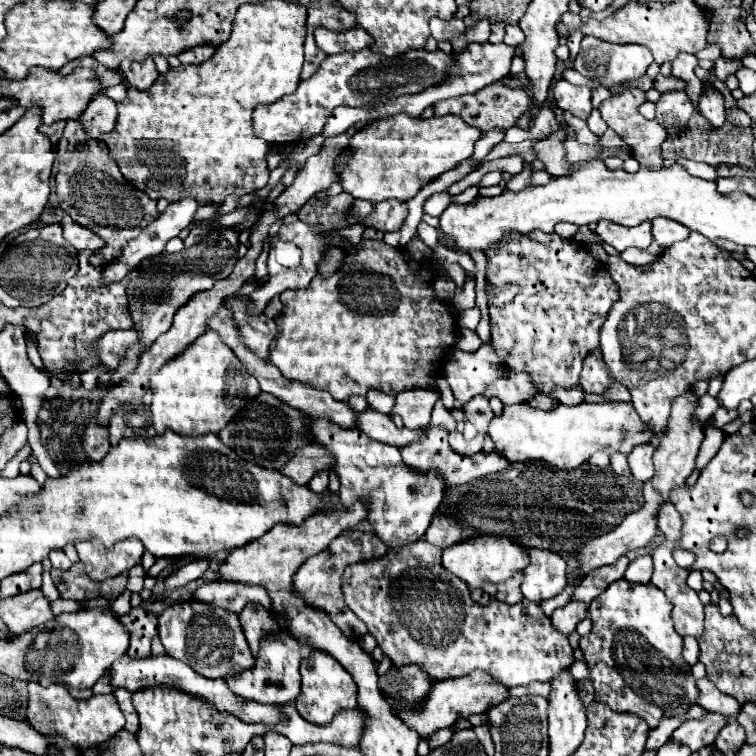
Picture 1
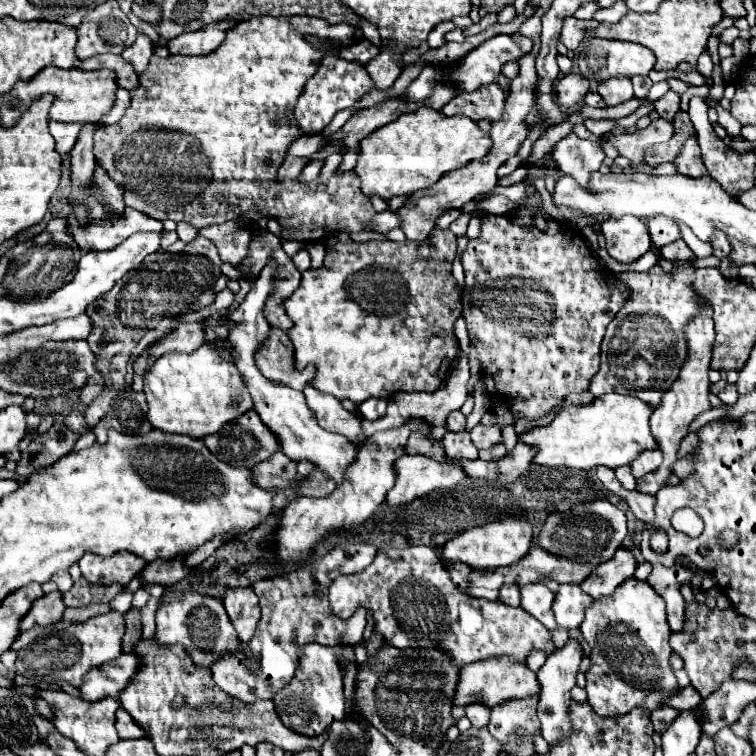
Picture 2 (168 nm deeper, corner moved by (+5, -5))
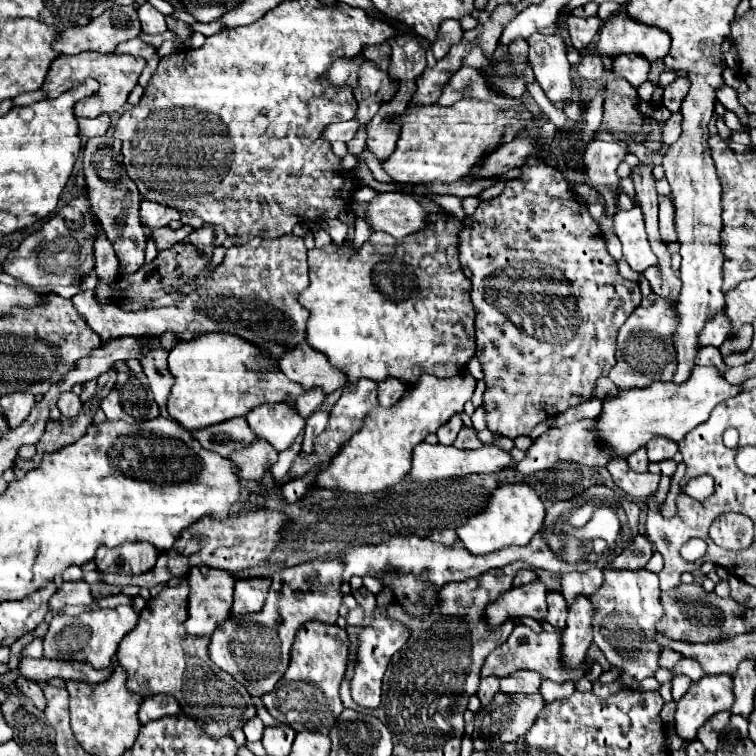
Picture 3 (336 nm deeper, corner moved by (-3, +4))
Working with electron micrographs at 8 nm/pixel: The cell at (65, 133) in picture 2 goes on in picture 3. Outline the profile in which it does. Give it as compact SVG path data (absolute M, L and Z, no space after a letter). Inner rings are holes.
M108 114L96 116L96 118L78 118L78 128L80 128L82 138L102 136L110 128L110 124L112 124L112 120L110 120Z

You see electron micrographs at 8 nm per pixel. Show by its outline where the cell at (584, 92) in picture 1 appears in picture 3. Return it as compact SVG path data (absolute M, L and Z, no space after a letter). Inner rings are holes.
M584 56L584 58L580 60L580 64L576 66L576 70L578 70L578 74L580 74L582 78L600 80L602 74L604 74L604 64L602 64L602 60L596 58L596 56Z

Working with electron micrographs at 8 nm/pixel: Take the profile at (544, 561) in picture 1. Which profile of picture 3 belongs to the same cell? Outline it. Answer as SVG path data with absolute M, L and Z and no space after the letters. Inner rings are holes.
M546 592L548 600L548 616L546 622L550 622L556 628L566 628L566 616L568 616L568 606L562 598L560 592Z

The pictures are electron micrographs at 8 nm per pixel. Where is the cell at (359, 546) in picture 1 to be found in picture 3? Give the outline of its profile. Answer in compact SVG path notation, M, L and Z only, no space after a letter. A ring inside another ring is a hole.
M328 556L324 560L310 560L292 568L284 568L272 576L272 586L268 600L264 608L256 616L248 616L248 620L236 620L234 616L228 618L220 628L212 634L210 642L210 656L216 666L220 666L224 672L234 676L240 684L246 686L246 690L252 696L262 698L264 694L272 692L276 682L284 676L284 672L290 666L290 652L296 638L296 632L310 620L318 620L324 624L336 624L338 620L338 606L340 606L340 584L342 584L342 572L344 572L344 560L340 556Z

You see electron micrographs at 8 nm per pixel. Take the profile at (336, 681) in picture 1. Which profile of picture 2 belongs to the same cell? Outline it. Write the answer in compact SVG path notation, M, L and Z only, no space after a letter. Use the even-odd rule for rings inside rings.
M308 643L300 649L300 665L294 679L276 693L272 699L280 721L294 733L316 737L324 733L332 721L344 719L344 667L342 661L354 661L354 647L324 647L320 643Z

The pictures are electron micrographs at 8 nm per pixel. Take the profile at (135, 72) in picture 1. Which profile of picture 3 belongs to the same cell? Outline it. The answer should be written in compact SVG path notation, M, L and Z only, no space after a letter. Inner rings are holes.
M148 2L138 8L138 18L142 24L142 34L158 36L166 32L166 16L160 14L156 8L152 8Z

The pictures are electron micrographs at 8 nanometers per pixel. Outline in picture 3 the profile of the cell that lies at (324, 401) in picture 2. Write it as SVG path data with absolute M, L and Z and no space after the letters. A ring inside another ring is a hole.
M226 332L200 334L194 340L178 342L168 354L168 370L174 376L174 386L172 386L170 396L168 396L168 414L174 420L178 420L180 426L184 426L188 430L200 430L200 428L220 424L220 422L234 418L234 416L246 416L254 406L268 404L268 402L294 402L296 412L300 412L300 416L304 416L304 418L312 416L324 404L326 392L322 388L306 390L302 384L288 380L276 366L270 366L262 358L258 358L258 360L256 358L258 358L258 348L254 344L250 344L248 340L244 340L240 336L226 334ZM260 370L268 372L264 376L264 380L260 380L256 376L256 372L260 372Z

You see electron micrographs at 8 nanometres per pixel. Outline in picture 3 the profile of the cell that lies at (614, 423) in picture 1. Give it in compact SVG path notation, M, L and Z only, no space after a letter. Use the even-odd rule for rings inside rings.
M696 366L692 370L692 376L684 382L684 384L678 384L674 386L672 382L654 382L652 386L648 388L630 388L630 390L618 390L616 396L608 394L604 400L602 400L602 412L600 416L594 418L594 428L592 432L596 434L598 438L598 446L608 452L612 458L626 458L630 456L632 452L636 452L638 448L644 448L648 444L648 440L652 438L658 438L658 436L664 436L664 438L670 438L674 442L680 442L694 426L702 424L704 420L708 420L710 412L714 410L716 404L720 404L722 400L728 400L732 396L736 396L738 390L736 386L730 386L714 366Z

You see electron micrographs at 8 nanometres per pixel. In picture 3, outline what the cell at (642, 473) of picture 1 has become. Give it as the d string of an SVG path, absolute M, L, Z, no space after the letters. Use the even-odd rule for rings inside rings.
M650 440L646 450L650 462L660 462L660 460L674 458L674 454L678 452L678 444L672 444L672 440Z

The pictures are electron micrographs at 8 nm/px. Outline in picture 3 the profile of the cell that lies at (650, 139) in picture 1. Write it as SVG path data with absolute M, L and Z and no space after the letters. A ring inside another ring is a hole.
M616 56L616 60L612 60L612 72L618 78L630 82L634 88L638 88L648 78L648 70L650 64L640 60L640 56Z

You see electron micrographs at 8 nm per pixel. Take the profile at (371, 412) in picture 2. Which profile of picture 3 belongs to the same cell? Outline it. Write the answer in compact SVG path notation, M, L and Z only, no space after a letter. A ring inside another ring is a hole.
M386 378L384 382L378 382L378 402L380 402L380 406L384 406L384 408L394 406L400 400L400 396L404 394L404 390L406 390L406 386L402 386L400 382L390 380L390 378Z

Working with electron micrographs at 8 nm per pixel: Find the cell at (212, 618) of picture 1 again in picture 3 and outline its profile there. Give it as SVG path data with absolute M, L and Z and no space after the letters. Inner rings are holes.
M192 568L186 576L190 594L188 594L188 618L184 628L194 636L212 636L214 630L230 618L232 610L232 594L234 594L234 578L230 572L216 568Z

